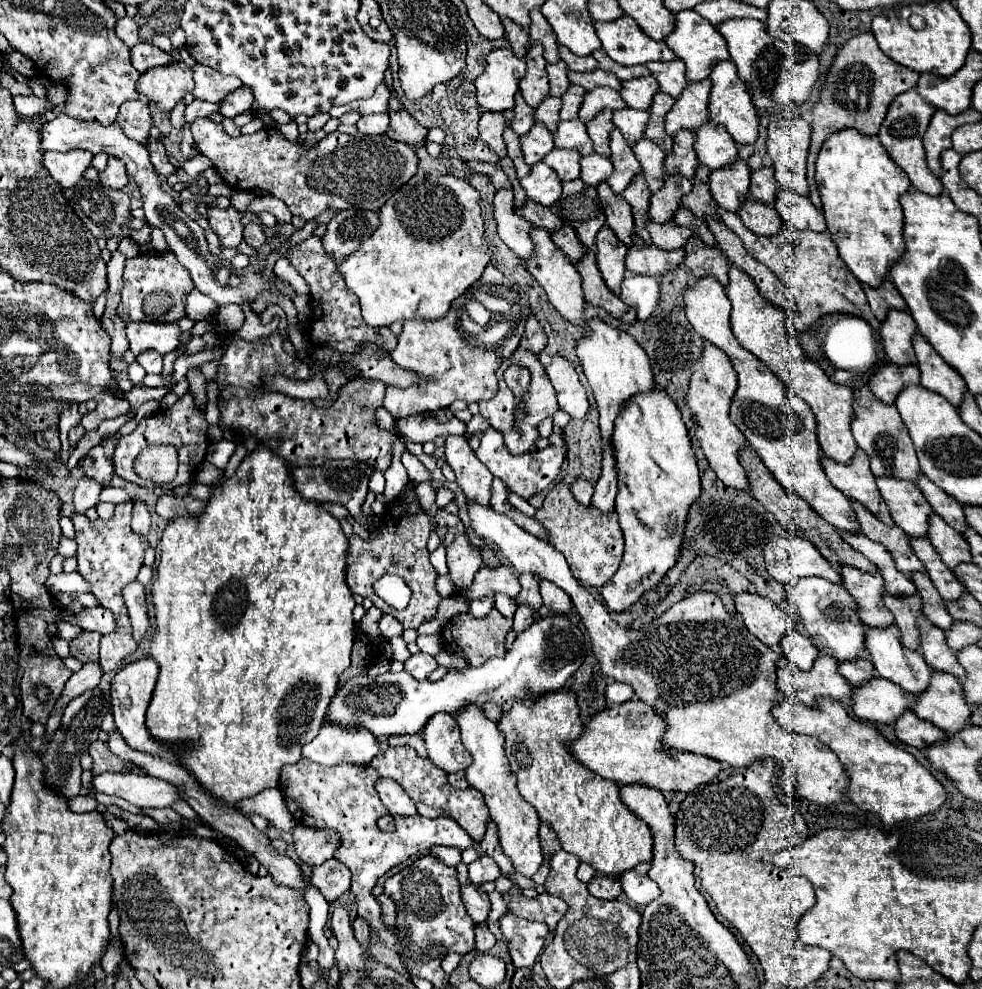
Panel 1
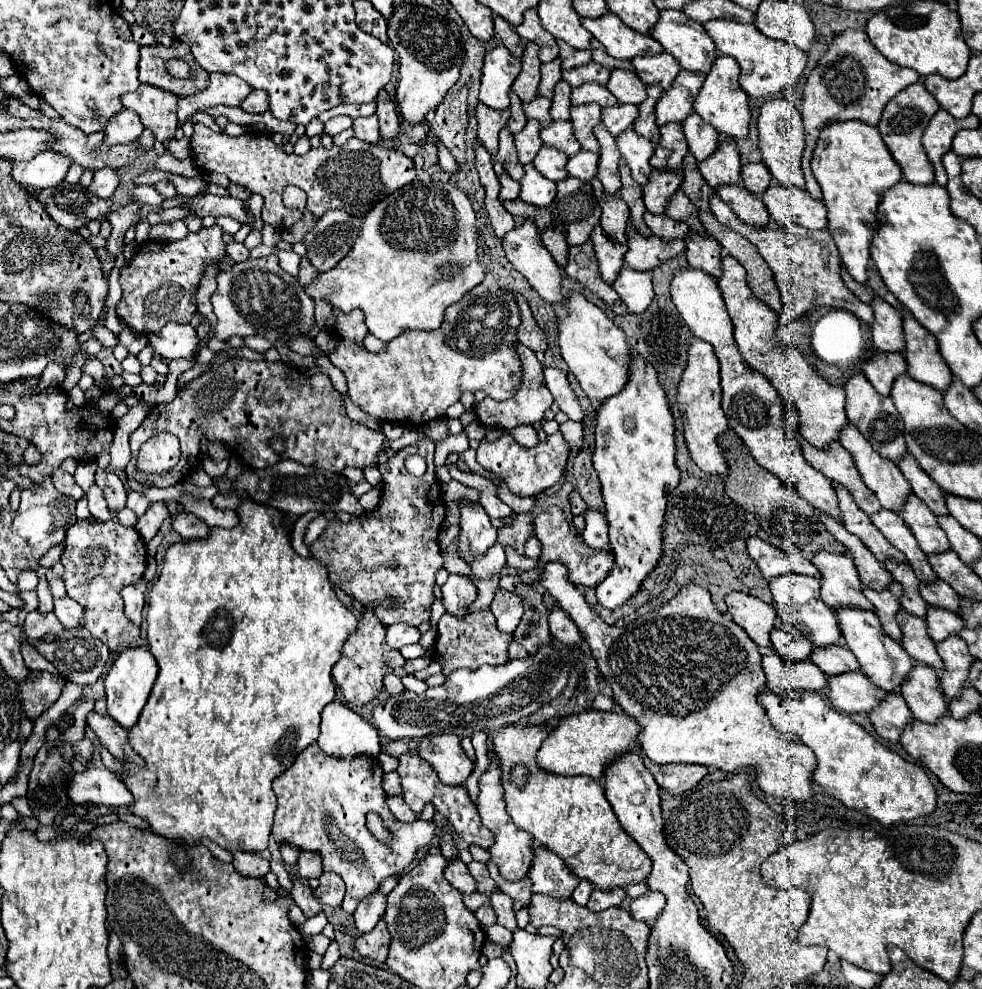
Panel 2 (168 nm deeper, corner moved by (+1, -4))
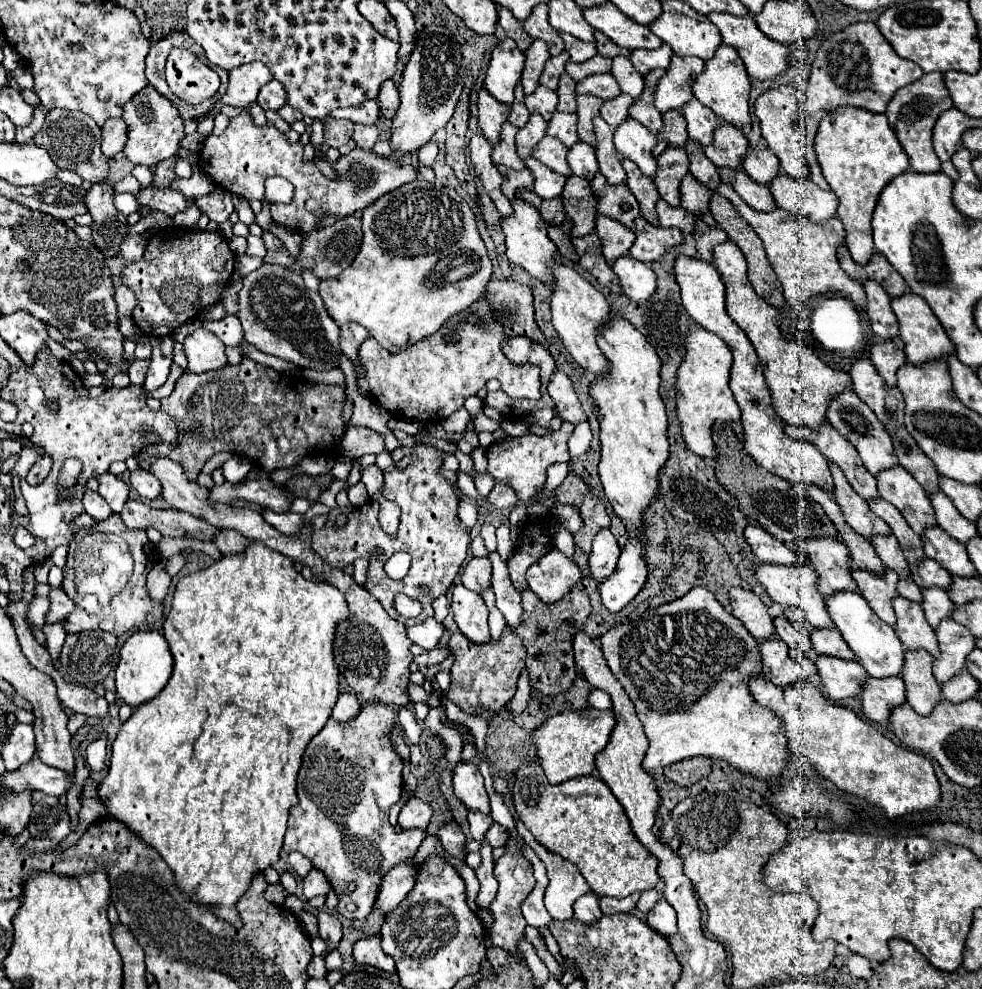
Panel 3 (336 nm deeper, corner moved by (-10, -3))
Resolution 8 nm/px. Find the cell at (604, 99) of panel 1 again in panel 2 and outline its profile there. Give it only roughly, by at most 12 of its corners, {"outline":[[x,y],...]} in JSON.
{"outline":[[585,83],[571,93],[573,105],[617,105],[611,91],[599,83]]}

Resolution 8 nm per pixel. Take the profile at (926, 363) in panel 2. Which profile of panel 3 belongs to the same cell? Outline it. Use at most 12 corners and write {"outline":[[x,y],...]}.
{"outline":[[892,298],[908,362],[954,352],[928,302]]}

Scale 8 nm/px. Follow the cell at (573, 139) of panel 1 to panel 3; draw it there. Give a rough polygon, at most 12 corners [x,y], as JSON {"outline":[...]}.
{"outline":[[556,112],[546,132],[564,146],[578,142],[576,116]]}

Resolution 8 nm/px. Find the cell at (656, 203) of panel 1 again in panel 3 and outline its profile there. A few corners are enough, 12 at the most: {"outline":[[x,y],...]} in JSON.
{"outline":[[668,146],[654,182],[670,206],[680,206],[680,180],[688,174],[684,148]]}

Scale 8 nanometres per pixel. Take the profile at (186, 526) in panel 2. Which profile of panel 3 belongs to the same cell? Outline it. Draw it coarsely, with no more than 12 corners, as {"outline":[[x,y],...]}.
{"outline":[[220,530],[212,540],[222,554],[240,554],[250,544],[236,530]]}

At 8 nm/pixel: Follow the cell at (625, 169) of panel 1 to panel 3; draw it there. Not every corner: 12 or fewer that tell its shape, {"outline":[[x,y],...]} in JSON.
{"outline":[[600,116],[592,120],[596,158],[610,184],[624,182],[612,142],[614,128]]}

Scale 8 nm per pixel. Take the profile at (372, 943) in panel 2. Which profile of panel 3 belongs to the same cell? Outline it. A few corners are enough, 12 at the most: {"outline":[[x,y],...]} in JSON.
{"outline":[[380,936],[354,946],[356,964],[394,972],[394,960],[382,952]]}

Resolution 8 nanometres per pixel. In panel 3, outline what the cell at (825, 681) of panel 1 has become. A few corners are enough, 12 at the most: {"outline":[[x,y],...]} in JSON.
{"outline":[[760,640],[762,672],[774,686],[818,674],[778,640]]}

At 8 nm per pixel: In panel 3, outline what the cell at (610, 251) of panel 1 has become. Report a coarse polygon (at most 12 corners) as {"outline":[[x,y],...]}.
{"outline":[[608,216],[596,234],[608,264],[626,256],[634,232]]}

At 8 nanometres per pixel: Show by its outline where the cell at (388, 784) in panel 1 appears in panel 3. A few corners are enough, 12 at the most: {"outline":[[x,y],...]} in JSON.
{"outline":[[410,798],[400,810],[402,828],[426,830],[432,806]]}

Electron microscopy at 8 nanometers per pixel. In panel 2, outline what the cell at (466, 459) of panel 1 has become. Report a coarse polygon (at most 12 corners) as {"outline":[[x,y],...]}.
{"outline":[[459,499],[459,553],[465,561],[497,541],[477,501]]}

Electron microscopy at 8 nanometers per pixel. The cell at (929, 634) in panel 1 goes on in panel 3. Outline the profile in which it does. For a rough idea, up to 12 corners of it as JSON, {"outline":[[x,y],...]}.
{"outline":[[896,596],[896,628],[904,648],[940,656],[920,604]]}

